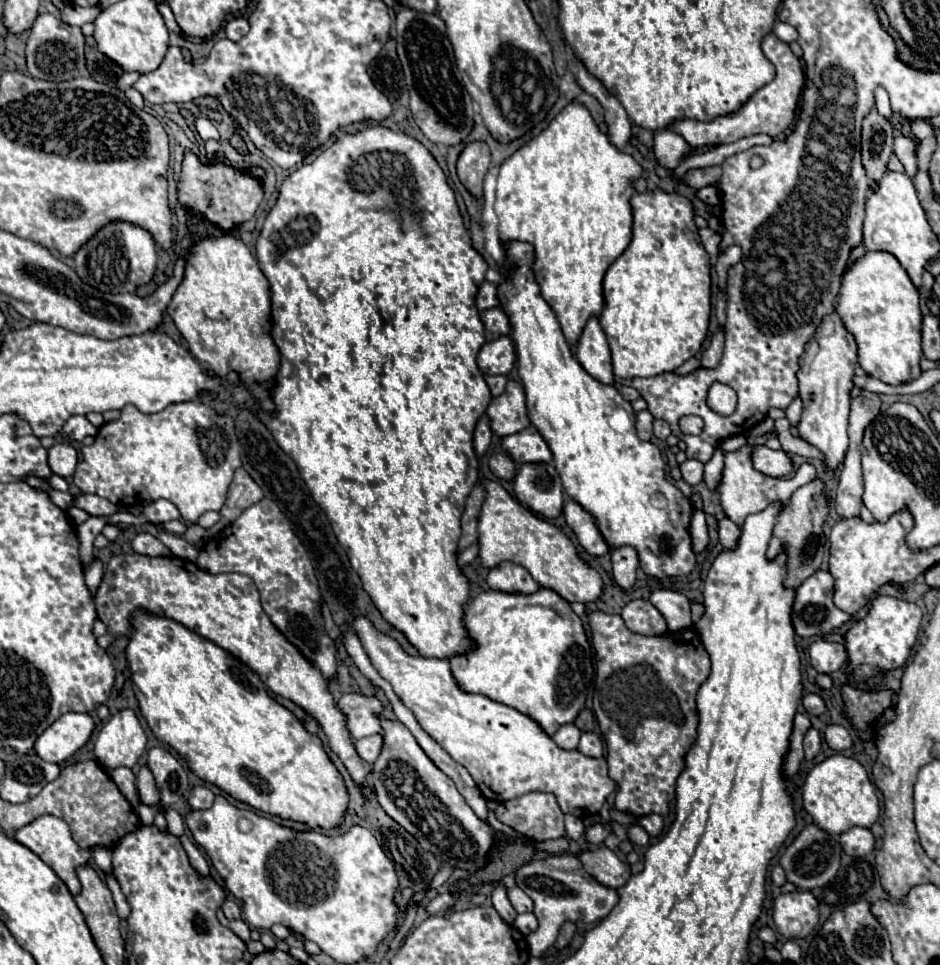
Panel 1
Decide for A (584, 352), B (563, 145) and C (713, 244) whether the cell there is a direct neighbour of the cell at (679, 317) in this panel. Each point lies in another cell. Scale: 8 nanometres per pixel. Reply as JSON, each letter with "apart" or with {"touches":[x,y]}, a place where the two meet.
{"A":{"touches":[609,348]},"B":{"touches":[619,256]},"C":{"touches":[704,248]}}

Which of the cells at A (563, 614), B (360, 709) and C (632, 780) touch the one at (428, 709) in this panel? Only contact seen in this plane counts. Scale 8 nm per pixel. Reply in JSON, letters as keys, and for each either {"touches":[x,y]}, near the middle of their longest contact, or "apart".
{"A":{"touches":[496,701]},"B":"apart","C":{"touches":[609,774]}}

